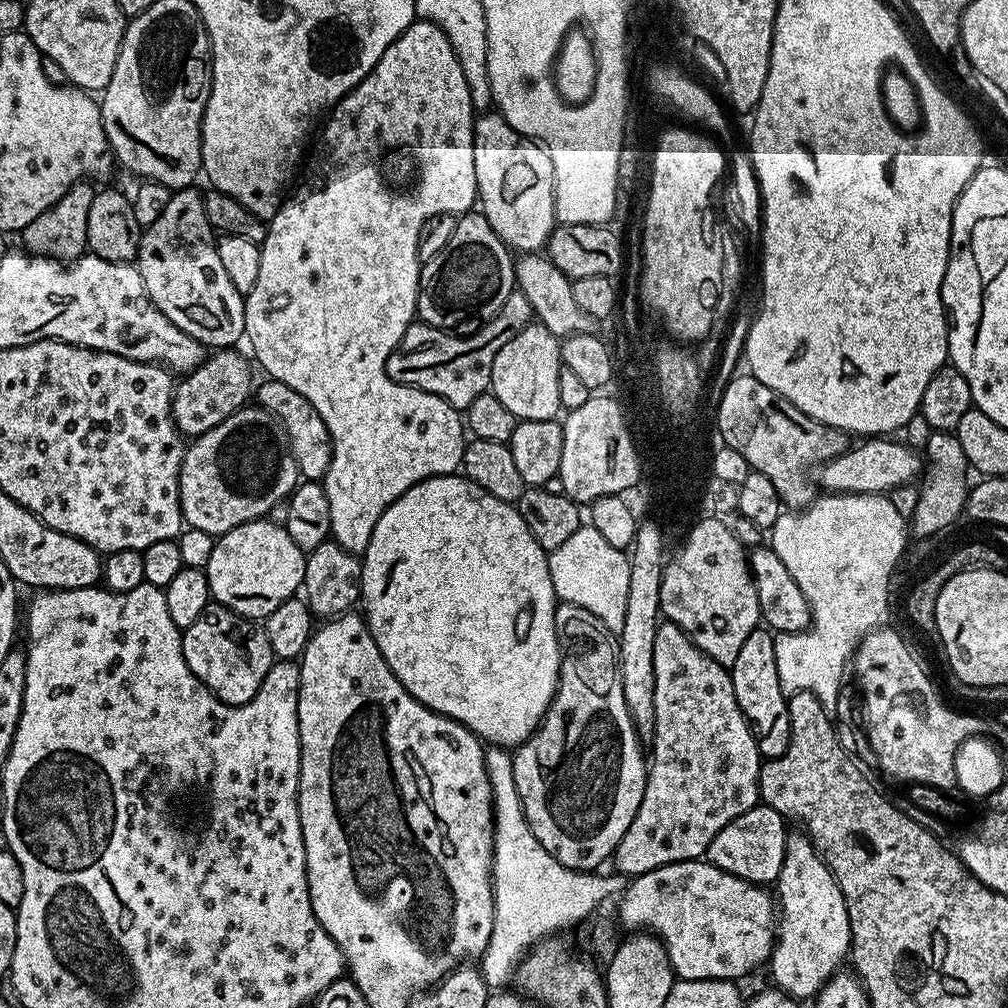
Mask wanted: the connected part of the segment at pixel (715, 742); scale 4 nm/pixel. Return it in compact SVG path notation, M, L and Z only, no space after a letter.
M660 622L657 626L657 634L654 643L654 733L650 737L650 763L648 764L648 781L644 787L644 797L638 806L638 814L634 814L634 822L630 822L630 830L622 834L622 842L618 842L614 853L615 871L628 878L635 878L646 874L655 868L661 868L674 862L683 860L698 860L707 853L710 842L714 842L714 834L722 830L734 818L746 814L746 810L755 808L760 800L760 765L762 757L755 738L752 737L752 729L748 719L742 714L738 706L738 698L734 698L734 686L732 685L732 673L727 667L714 658L710 658L694 643L688 635L676 624Z

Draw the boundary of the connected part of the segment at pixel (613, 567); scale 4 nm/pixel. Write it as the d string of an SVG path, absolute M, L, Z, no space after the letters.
M581 526L562 542L553 552L548 553L548 565L550 566L550 578L554 582L557 601L574 606L582 606L582 610L590 610L594 618L598 618L609 633L618 634L626 617L626 598L629 597L630 566L629 553L622 548L615 548L602 535L591 526Z

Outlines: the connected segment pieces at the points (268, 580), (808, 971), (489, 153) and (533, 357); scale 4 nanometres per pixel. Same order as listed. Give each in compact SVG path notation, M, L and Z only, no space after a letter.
M261 518L234 526L216 540L214 554L210 554L206 571L212 600L253 622L263 621L284 600L293 599L301 591L305 559L306 553L294 546L294 538L283 524Z
M793 831L788 837L774 892L778 897L778 935L770 957L771 983L803 1002L807 996L815 997L820 987L841 971L840 963L845 963L852 947L852 927L842 890L803 831Z
M496 110L477 115L472 133L478 204L494 234L517 253L540 252L558 223L554 162L547 148L529 136L518 134Z
M538 322L527 324L510 338L510 342L506 342L506 346L502 346L502 350L498 350L498 354L494 354L490 391L506 410L510 410L510 414L516 416L517 421L557 419L562 412L558 398L561 367L558 337Z

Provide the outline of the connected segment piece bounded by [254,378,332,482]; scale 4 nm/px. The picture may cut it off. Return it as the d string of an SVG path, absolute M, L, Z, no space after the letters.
M271 378L261 381L261 384L259 381L254 388L255 403L274 414L274 418L278 418L278 422L286 430L301 477L304 480L323 481L332 458L332 439L326 422L322 422L322 414L318 414L318 410L314 410L314 406L310 406L310 402L306 402L306 398L298 394L298 390L294 390L294 386L286 386L286 382Z

